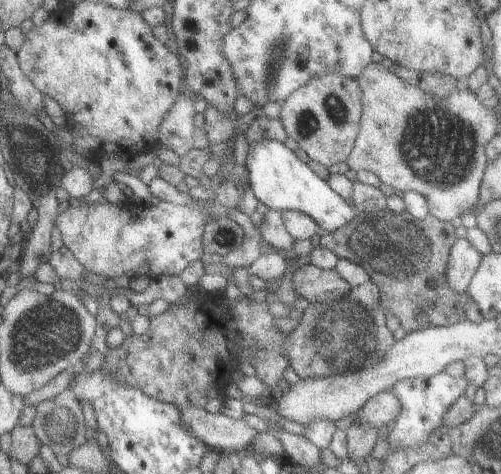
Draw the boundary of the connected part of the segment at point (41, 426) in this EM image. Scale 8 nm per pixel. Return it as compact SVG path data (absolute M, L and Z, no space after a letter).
M69 385L54 398L38 402L31 427L39 444L49 446L55 455L81 446L87 440L81 406Z

